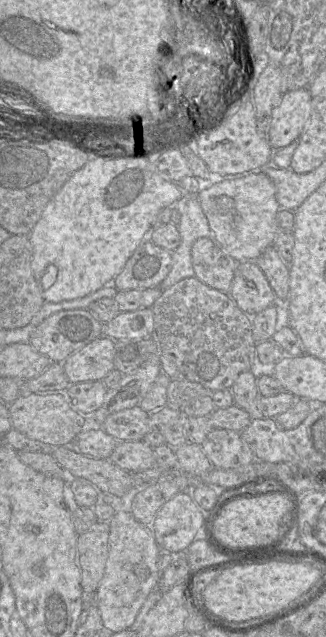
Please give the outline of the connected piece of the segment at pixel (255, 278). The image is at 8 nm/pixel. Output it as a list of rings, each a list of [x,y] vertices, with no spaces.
[[[237,262],[229,295],[250,316],[272,306],[275,299],[273,289],[255,262]]]

